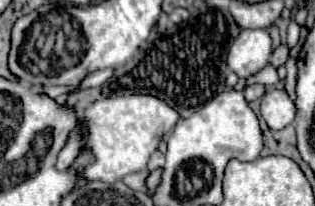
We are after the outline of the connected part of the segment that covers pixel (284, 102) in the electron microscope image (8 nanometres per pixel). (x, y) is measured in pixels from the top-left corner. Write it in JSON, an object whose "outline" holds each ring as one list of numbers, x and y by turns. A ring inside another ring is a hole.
{"outline":[[267,91,261,99,261,117,267,121,269,129,285,129,295,119,295,103,289,99,287,91]]}

